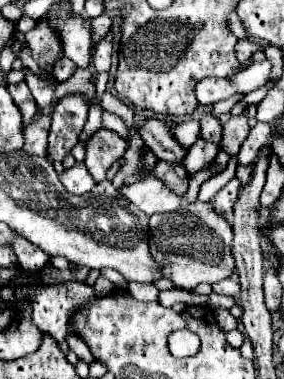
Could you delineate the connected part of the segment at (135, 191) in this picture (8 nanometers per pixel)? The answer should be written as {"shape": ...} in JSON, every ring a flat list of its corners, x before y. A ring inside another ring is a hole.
{"shape":[[155,178,127,186,121,192,147,216,153,216,155,212,175,212,183,206,183,198]]}

